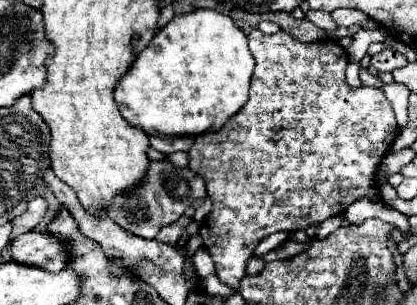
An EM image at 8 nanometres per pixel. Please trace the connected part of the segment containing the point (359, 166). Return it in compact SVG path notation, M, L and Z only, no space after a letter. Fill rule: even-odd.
M253 29L249 33L249 47L251 47L251 53L257 61L255 73L253 73L253 79L251 79L249 101L243 105L243 109L239 113L229 117L229 121L219 131L197 135L195 143L189 151L189 169L193 169L193 173L197 173L199 177L205 179L207 195L213 203L213 209L211 209L209 217L203 221L203 227L201 227L199 235L203 237L205 249L209 251L209 255L215 261L215 275L233 289L237 289L239 281L245 277L245 263L253 255L253 249L259 245L261 239L269 237L271 233L277 233L277 231L287 231L289 233L289 231L305 229L313 223L321 223L329 217L337 217L347 209L347 205L351 201L355 201L359 197L371 197L375 201L381 201L377 181L375 181L377 165L381 163L383 155L391 149L391 143L399 135L399 127L397 127L397 121L395 121L393 107L389 105L383 89L373 89L373 87L353 89L353 87L347 85L345 65L349 63L349 57L347 57L347 51L337 41L327 39L327 41L317 41L317 43L303 43L303 41L297 41L297 39L289 37L289 33L285 33L283 29L275 35L265 35L259 29Z

